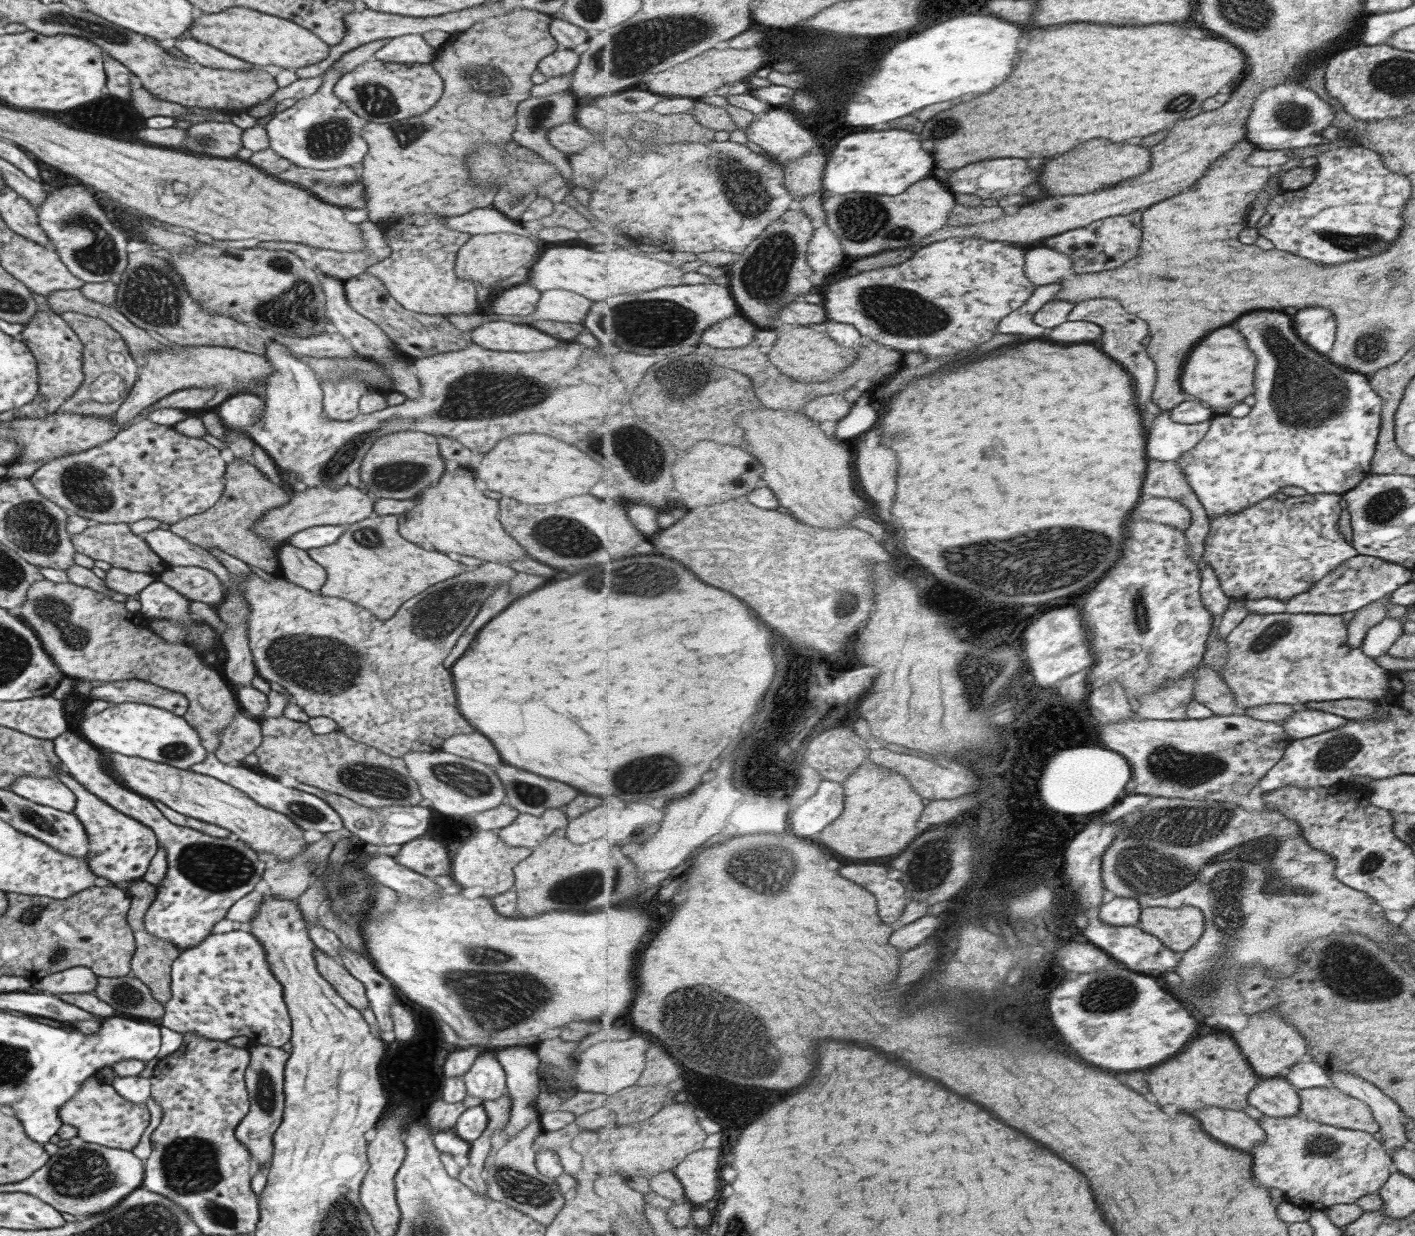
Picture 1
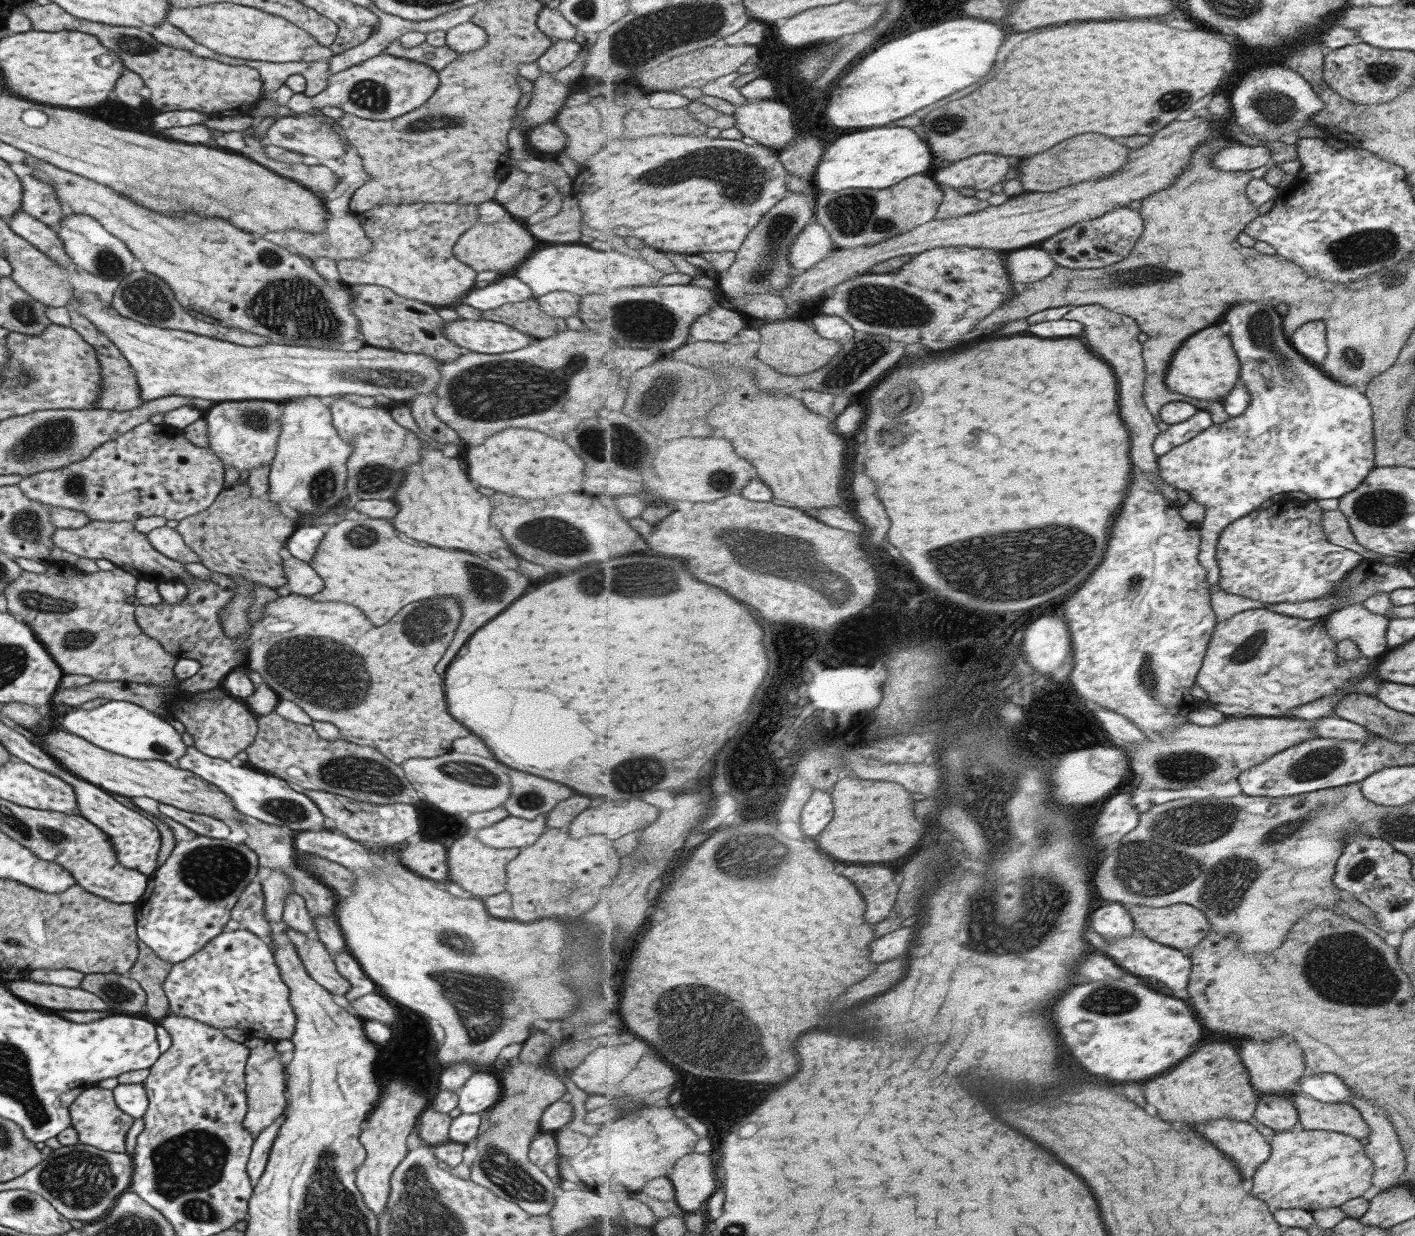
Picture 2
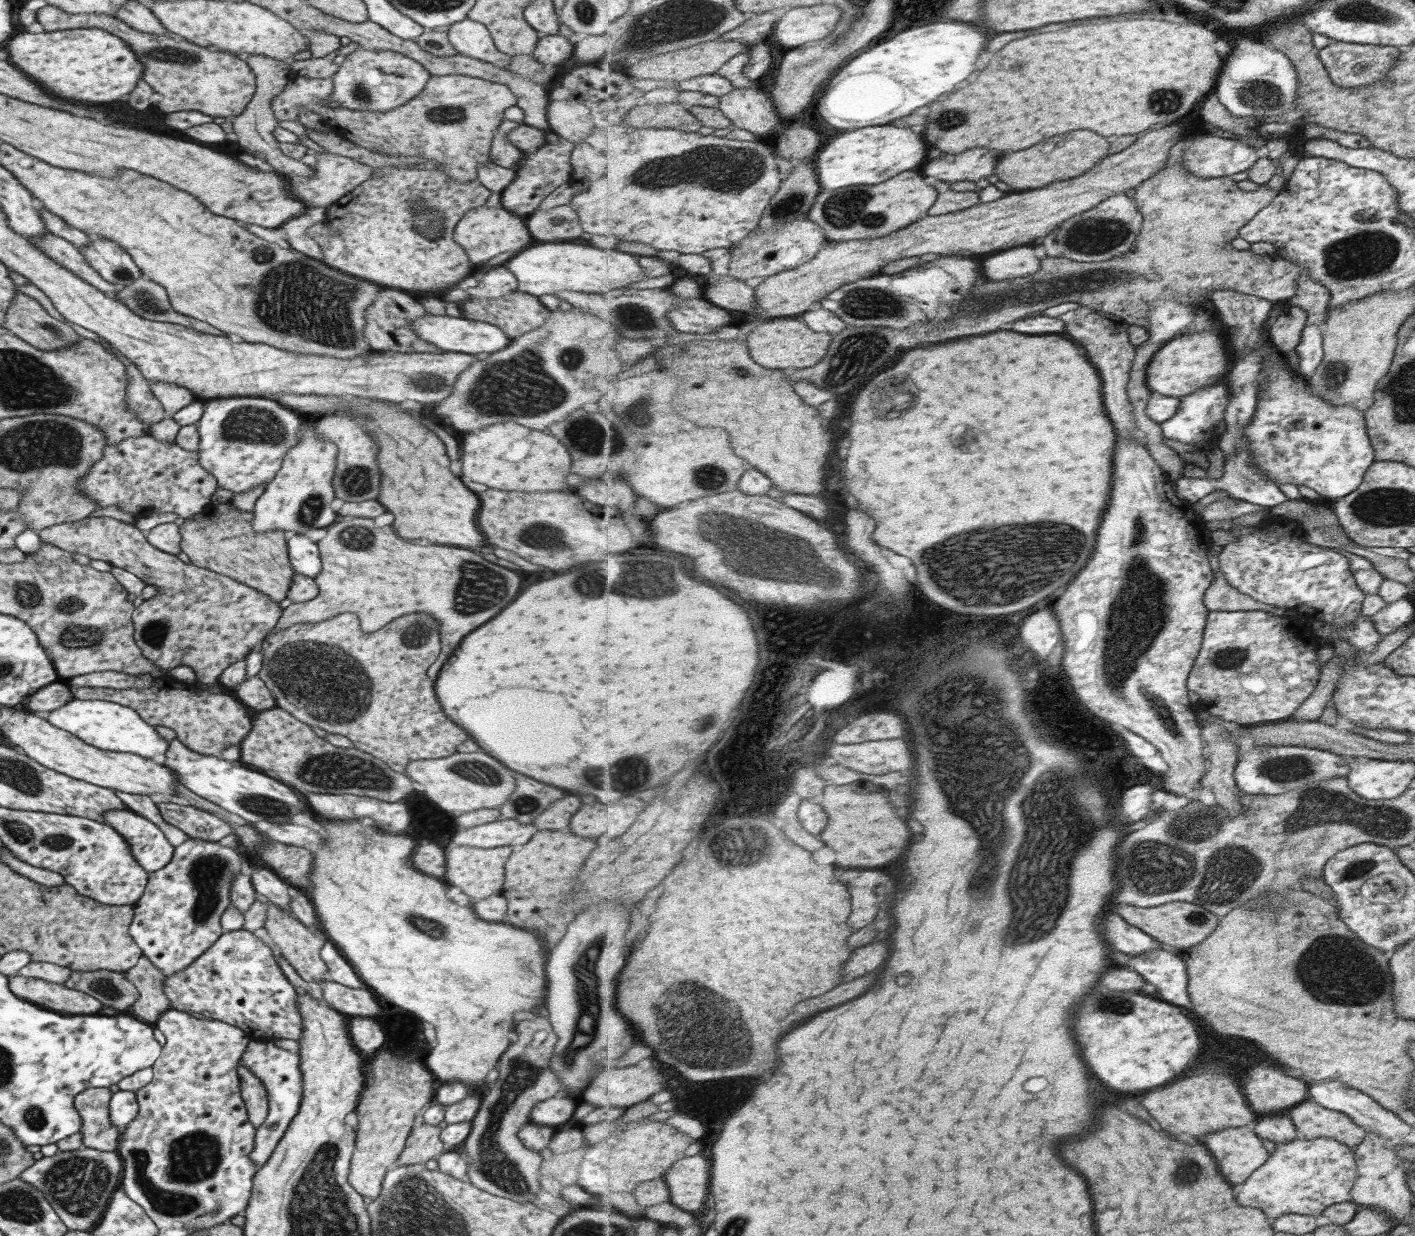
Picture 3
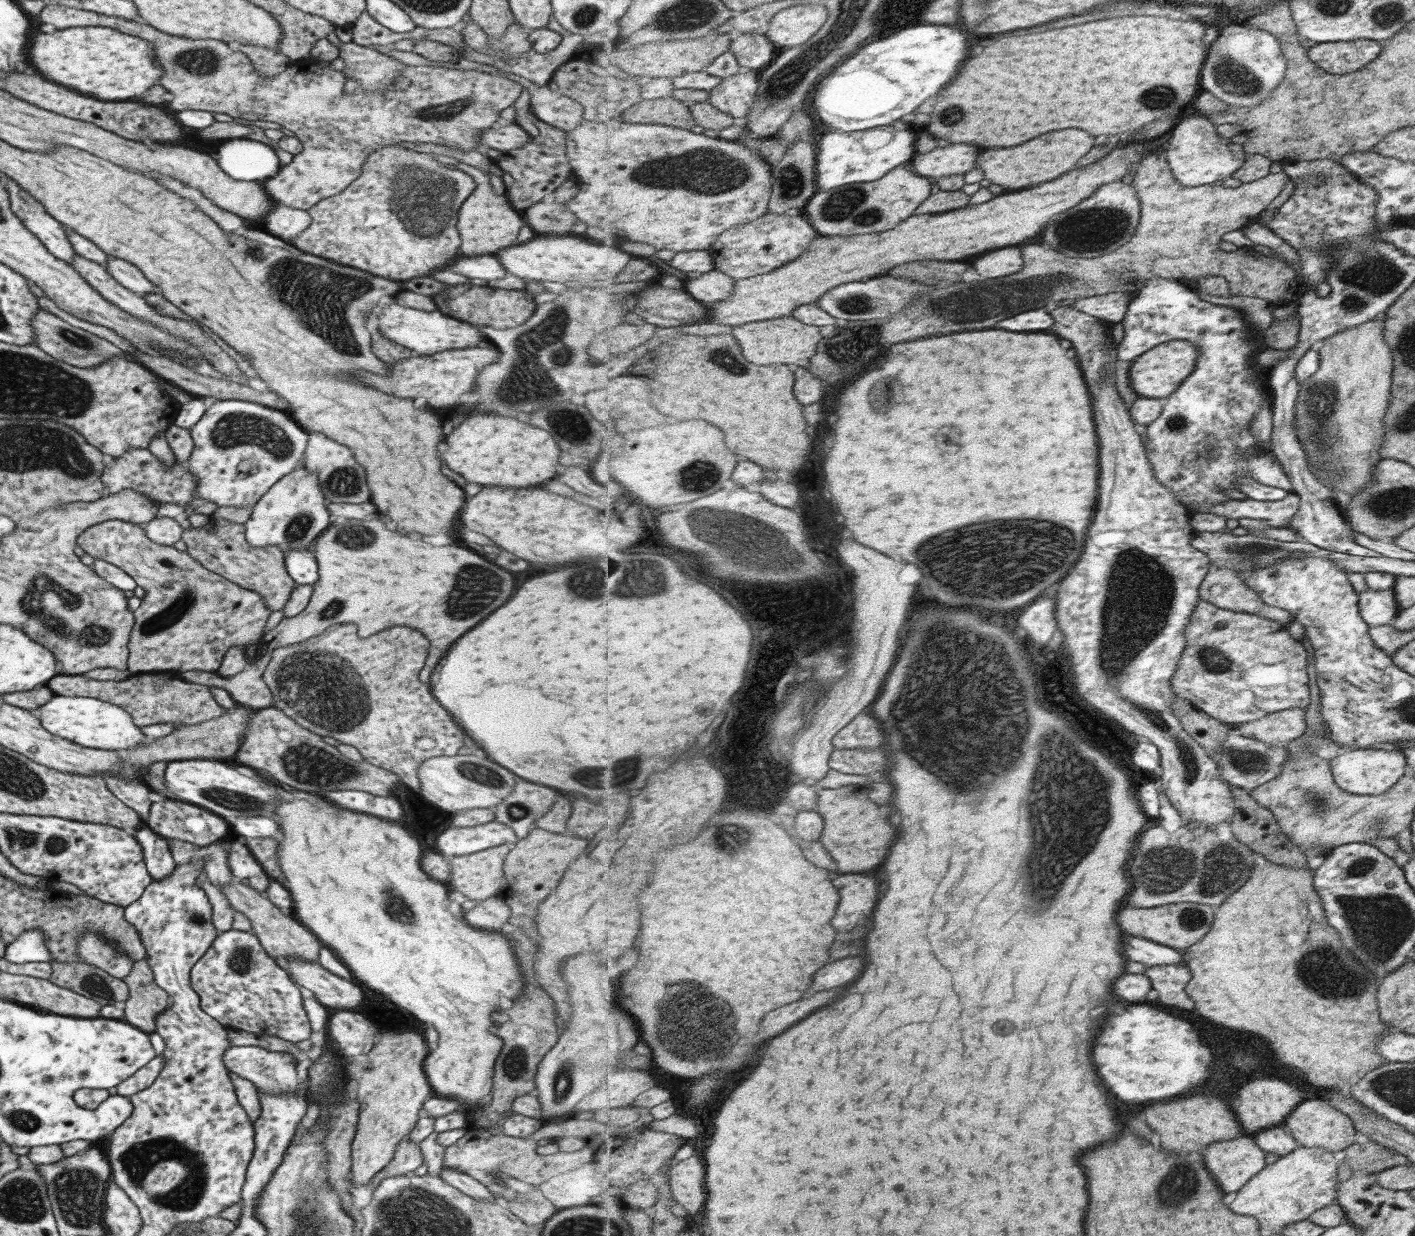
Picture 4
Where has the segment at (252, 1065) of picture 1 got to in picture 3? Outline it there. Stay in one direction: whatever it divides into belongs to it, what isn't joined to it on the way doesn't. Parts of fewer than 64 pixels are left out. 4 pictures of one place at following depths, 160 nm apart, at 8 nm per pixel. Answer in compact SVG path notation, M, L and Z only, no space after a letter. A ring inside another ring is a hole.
M238 1065L240 1095L246 1108L248 1121L257 1128L267 1116L267 1091L263 1083L245 1065Z

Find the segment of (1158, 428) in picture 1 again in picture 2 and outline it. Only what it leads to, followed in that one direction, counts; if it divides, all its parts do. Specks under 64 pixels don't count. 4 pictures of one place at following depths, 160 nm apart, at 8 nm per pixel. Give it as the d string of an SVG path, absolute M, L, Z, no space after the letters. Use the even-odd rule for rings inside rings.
M1198 409L1198 414L1179 424L1168 424L1165 431L1159 432L1159 436L1153 440L1153 452L1157 456L1164 455L1171 449L1193 440L1213 424L1209 412Z

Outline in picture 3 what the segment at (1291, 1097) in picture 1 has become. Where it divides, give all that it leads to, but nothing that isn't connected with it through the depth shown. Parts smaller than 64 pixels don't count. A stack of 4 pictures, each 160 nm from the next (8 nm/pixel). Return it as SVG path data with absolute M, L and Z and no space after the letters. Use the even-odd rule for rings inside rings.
M1287 1113L1259 1116L1251 1126L1261 1137L1275 1145L1289 1142L1298 1137L1297 1129Z

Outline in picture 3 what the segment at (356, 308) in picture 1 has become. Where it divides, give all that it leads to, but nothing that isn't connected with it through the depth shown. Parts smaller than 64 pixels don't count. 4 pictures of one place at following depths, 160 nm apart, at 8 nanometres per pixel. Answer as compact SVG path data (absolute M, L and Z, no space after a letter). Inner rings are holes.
M384 287L376 292L375 300L365 310L365 326L363 327L364 341L369 345L371 351L391 351L399 353L437 353L441 352L439 347L429 344L426 340L419 338L410 327L410 320L421 318L426 315L421 308L417 296L412 293L395 292L396 289Z

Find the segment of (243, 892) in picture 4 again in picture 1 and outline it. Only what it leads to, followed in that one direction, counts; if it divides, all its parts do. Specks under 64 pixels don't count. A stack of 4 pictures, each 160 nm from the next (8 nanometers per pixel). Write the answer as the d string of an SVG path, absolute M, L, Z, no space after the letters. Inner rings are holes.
M314 947L314 961L319 974L335 989L338 996L358 1011L369 1008L363 984L351 976L336 959Z

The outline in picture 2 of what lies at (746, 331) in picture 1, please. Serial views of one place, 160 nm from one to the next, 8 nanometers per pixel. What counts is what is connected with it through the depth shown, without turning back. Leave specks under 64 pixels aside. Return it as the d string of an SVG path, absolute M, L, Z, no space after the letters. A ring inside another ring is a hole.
M715 306L693 323L690 335L696 340L728 343L748 327L747 316L744 313Z

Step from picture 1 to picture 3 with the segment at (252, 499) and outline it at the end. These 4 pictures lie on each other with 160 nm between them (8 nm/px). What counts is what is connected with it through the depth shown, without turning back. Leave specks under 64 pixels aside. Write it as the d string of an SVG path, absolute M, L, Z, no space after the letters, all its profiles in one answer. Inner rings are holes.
M230 501L225 503L215 503L215 506L207 504L202 512L183 521L178 526L180 534L180 549L188 556L190 563L223 576L231 577L233 580L246 584L263 594L266 594L278 603L286 596L294 570L291 568L288 559L286 545L287 536L283 531L273 529L264 533L256 533L252 529L251 512L239 512Z

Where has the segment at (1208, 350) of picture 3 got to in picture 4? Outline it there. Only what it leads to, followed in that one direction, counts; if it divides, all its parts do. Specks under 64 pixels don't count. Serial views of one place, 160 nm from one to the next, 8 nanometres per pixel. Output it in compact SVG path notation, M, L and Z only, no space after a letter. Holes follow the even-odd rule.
M1185 339L1159 344L1133 361L1130 369L1131 384L1141 397L1164 400L1174 394L1195 373L1200 354L1200 346Z

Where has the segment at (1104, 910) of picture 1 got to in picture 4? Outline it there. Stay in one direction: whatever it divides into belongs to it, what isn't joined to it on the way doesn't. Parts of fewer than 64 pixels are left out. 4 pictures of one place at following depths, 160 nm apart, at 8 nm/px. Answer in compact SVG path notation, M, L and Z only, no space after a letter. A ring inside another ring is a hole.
M1127 936L1125 940L1125 954L1135 960L1143 962L1147 966L1166 964L1183 964L1184 960L1179 950L1159 944L1146 938Z

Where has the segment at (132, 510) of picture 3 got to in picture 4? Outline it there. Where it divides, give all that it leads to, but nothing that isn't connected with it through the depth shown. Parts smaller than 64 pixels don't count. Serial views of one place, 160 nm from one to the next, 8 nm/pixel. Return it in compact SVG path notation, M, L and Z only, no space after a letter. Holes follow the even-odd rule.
M128 448L122 452L121 456L106 458L99 480L107 495L127 488L146 496L149 500L154 500L158 504L170 502L182 507L193 500L194 492L197 490L195 477L189 472L186 461L178 463L174 460L170 467L166 467L160 457L151 454L147 448Z

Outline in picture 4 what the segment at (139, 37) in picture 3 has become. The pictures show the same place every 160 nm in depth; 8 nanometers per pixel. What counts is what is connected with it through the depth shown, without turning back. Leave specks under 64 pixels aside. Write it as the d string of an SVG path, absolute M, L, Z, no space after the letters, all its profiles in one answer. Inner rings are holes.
M57 4L44 5L38 16L39 22L51 22L51 26L57 30L99 24L153 44L157 48L155 58L165 70L165 74L159 78L159 84L169 94L173 94L173 100L167 104L171 110L219 112L236 121L241 118L266 120L276 122L283 131L293 134L301 143L301 152L294 154L290 163L281 166L273 178L263 181L263 186L273 202L299 210L307 210L319 200L347 188L361 174L360 168L366 156L386 144L425 142L450 146L461 152L474 150L479 145L480 132L496 126L499 112L512 106L521 94L522 86L517 78L502 72L496 74L501 79L501 90L479 90L479 76L463 78L463 72L415 72L403 76L401 82L393 84L393 89L386 92L368 92L350 87L342 71L319 67L318 60L312 57L292 61L279 74L266 78L254 71L245 54L233 51L228 43L219 40L191 40L171 36L140 20L125 20L120 16L105 16ZM461 98L467 100L467 106L449 118L427 120L421 116L421 112L427 108Z

